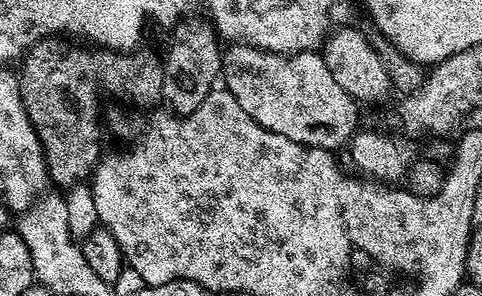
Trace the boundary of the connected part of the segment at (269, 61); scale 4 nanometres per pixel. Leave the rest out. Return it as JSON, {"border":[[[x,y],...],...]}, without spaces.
{"border":[[[235,43],[230,48],[231,50],[227,49],[222,54],[222,84],[263,129],[277,131],[277,135],[285,135],[302,145],[312,145],[318,149],[332,151],[338,150],[338,145],[346,146],[355,136],[360,128],[360,102],[351,97],[350,93],[333,79],[332,72],[318,52],[271,53],[268,49],[258,49],[256,45],[246,43]]]}

